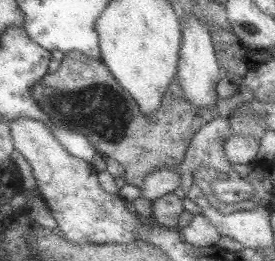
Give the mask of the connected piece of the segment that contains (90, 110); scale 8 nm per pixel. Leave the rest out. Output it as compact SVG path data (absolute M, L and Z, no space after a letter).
M74 51L65 54L57 70L53 73L45 73L35 84L31 84L29 93L56 128L71 130L75 134L85 136L103 158L111 158L123 166L125 183L138 188L141 188L146 174L163 167L177 167L184 158L191 137L201 126L207 125L207 122L217 116L214 107L191 105L189 100L183 97L181 87L175 78L171 79L167 91L163 93L159 107L152 114L142 114L131 95L119 86L101 60Z

